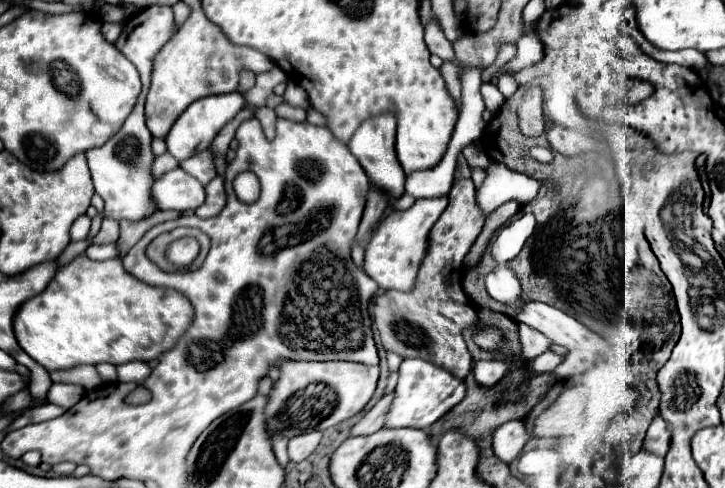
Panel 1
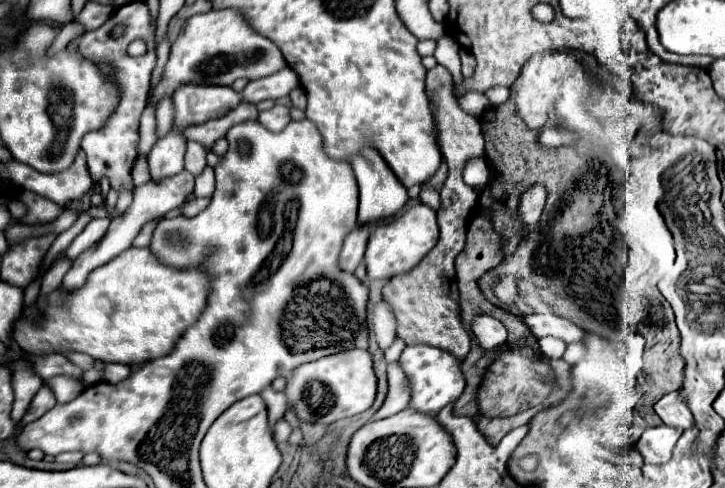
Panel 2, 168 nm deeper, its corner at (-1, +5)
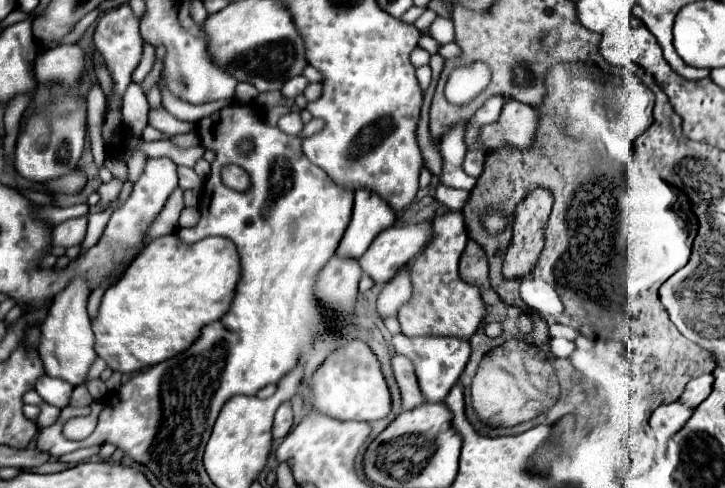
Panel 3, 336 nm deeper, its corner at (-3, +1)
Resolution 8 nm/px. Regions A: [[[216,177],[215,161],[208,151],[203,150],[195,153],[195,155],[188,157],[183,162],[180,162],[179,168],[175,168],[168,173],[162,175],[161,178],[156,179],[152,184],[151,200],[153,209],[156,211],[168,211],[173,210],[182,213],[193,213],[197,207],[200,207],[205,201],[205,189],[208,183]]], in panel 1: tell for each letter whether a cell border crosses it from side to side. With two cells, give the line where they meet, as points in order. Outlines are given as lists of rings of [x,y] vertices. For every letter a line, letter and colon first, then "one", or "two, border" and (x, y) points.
A: two, border (179, 166), (191, 175), (203, 186)

